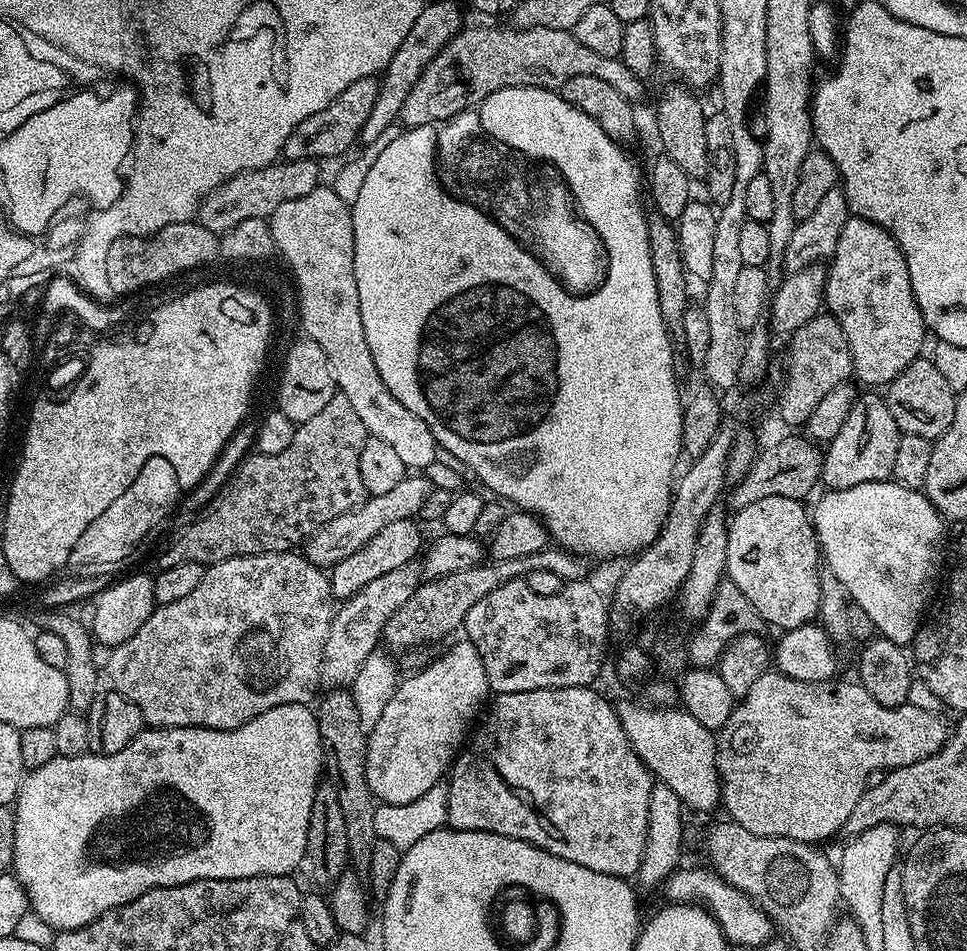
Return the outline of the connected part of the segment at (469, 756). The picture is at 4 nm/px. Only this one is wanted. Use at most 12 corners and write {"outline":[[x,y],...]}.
{"outline":[[595,687],[502,692],[447,823],[632,878],[654,777]]}

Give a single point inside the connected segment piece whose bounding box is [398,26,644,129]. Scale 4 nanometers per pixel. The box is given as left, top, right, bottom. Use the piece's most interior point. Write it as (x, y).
(478, 62)

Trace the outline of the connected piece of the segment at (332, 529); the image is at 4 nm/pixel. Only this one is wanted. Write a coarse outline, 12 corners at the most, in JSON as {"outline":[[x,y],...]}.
{"outline":[[408,474],[322,525],[302,554],[330,570],[390,522],[419,517],[433,486]]}

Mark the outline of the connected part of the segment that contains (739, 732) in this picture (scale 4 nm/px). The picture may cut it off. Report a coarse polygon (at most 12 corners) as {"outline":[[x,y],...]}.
{"outline":[[769,670],[718,732],[722,808],[819,845],[950,724]]}

